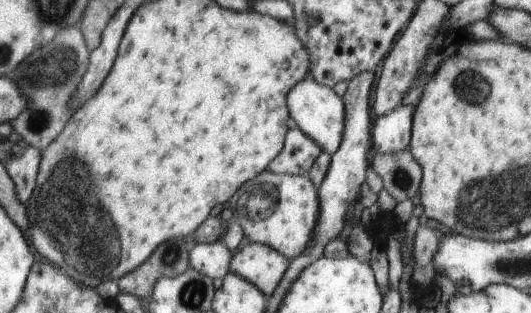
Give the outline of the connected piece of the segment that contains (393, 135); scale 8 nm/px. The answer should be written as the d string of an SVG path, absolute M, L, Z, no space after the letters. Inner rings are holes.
M399 106L377 119L372 135L372 144L377 154L392 154L407 149L414 107Z

